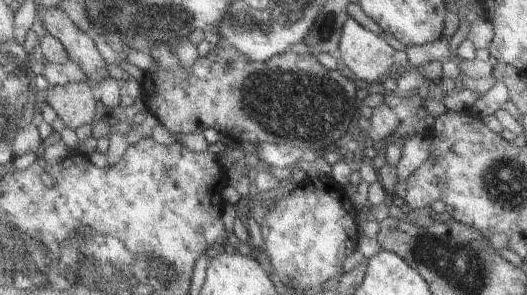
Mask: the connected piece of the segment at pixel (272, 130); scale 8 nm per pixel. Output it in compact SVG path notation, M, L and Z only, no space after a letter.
M158 43L157 45L152 45L150 54L155 58L155 66L159 69L154 69L153 72L148 72L152 84L144 86L144 94L146 94L145 101L149 105L150 110L161 120L163 126L168 128L172 134L179 136L181 133L190 132L201 132L204 130L217 130L222 136L226 137L228 140L233 140L236 142L249 141L251 143L257 143L266 141L268 143L278 143L281 145L294 145L296 147L314 149L318 154L334 149L335 142L348 131L355 131L356 120L359 118L360 110L360 97L358 96L358 91L356 90L356 85L354 84L353 77L346 71L335 71L328 70L324 68L317 60L314 54L297 54L291 50L286 50L283 53L275 54L265 61L253 61L249 59L244 53L241 53L238 49L234 47L220 47L212 46L208 54L204 57L198 57L192 66L184 66L181 63L181 58L179 57L179 52L177 48L171 43Z

